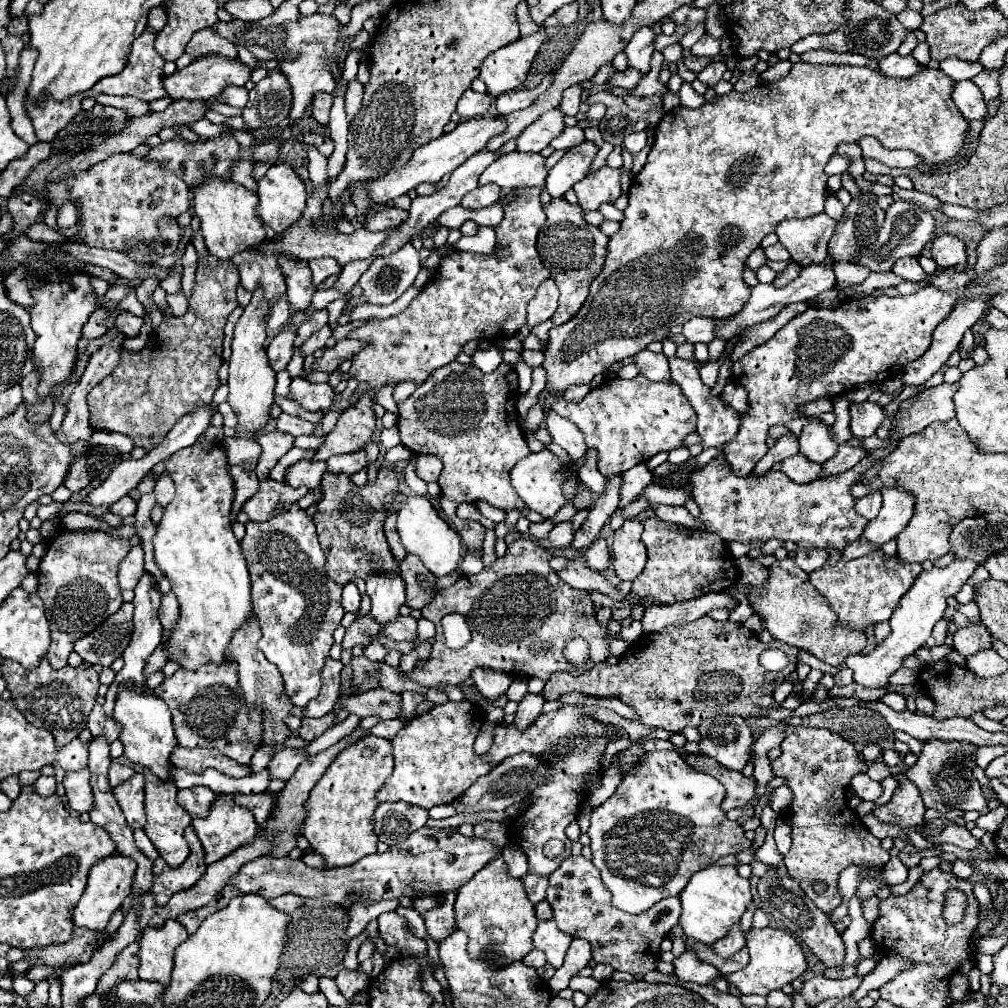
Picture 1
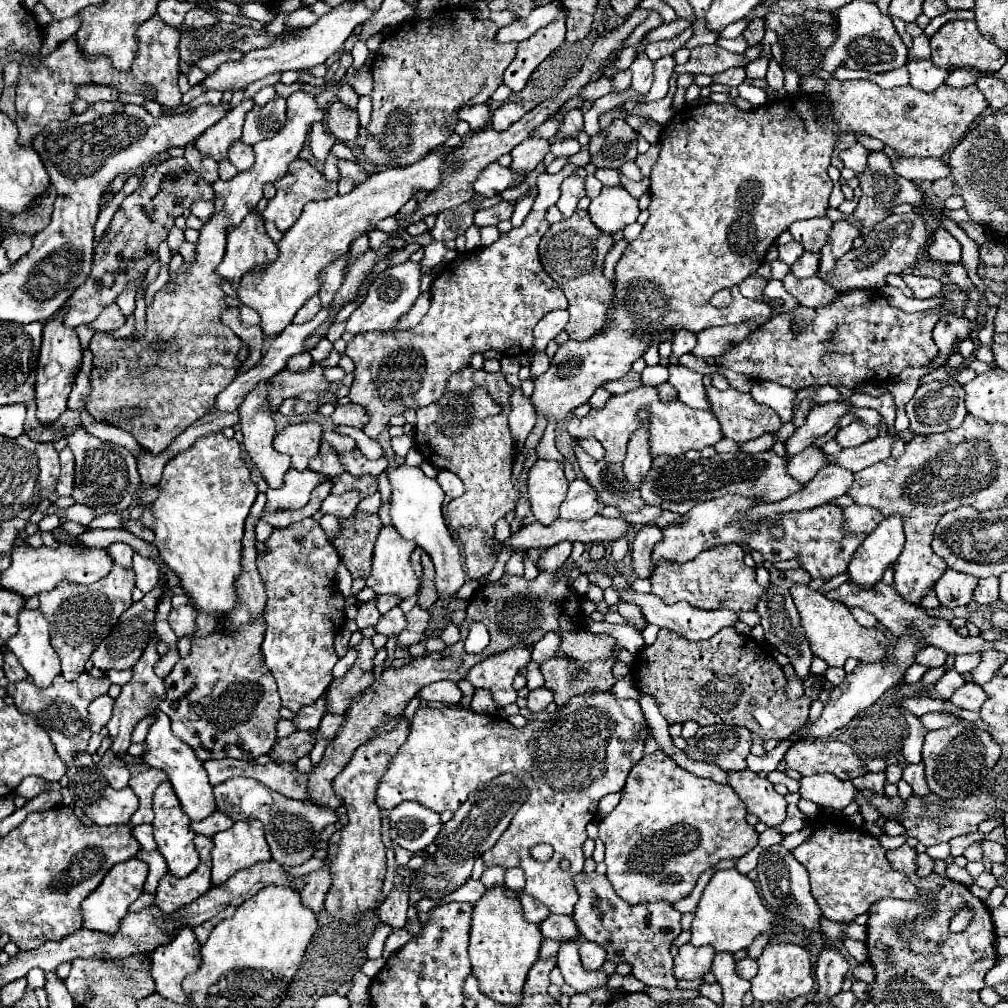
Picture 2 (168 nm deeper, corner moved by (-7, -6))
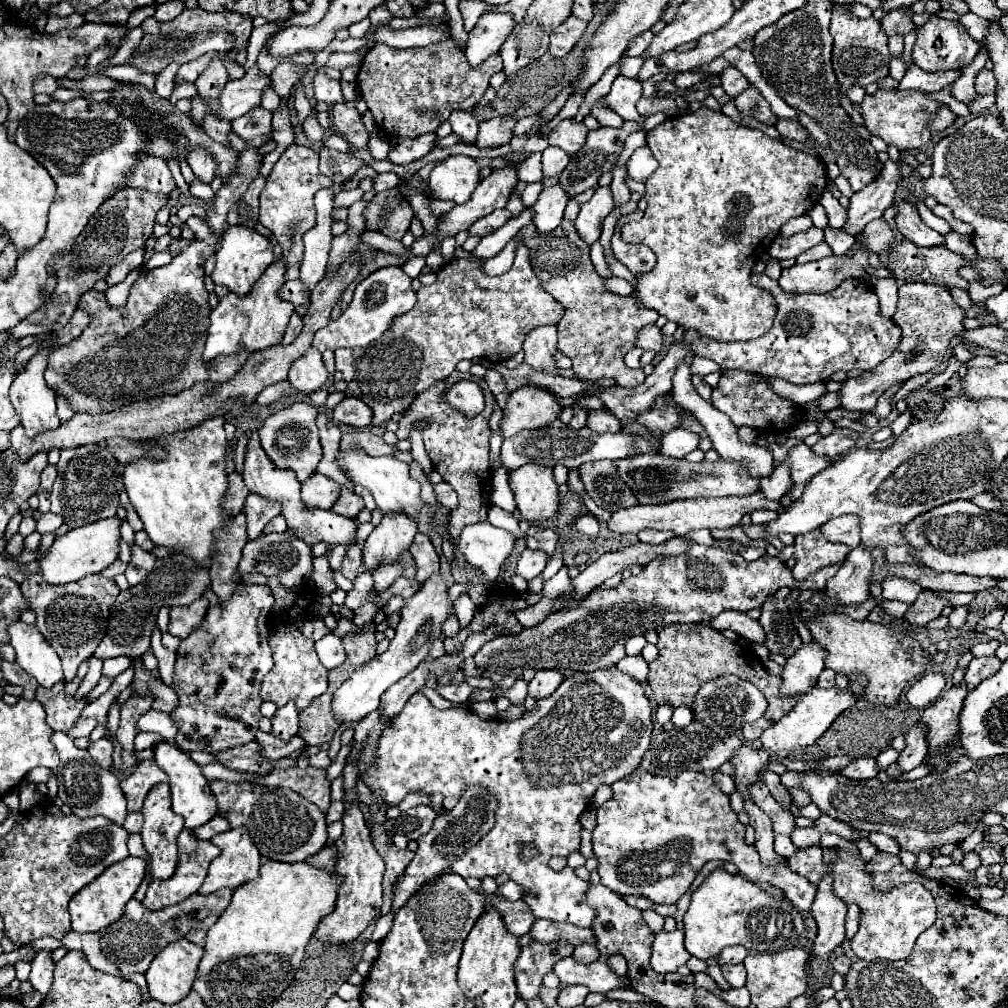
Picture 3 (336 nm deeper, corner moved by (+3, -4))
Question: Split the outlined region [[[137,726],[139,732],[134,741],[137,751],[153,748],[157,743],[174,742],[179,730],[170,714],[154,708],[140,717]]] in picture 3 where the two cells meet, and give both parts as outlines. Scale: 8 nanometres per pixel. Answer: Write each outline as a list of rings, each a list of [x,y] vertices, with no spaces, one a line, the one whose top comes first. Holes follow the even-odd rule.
[[[150,710],[140,717],[137,723],[139,732],[154,732],[165,739],[165,742],[174,742],[179,725],[174,722],[170,714],[162,711]]]
[[[138,732],[135,737],[134,746],[137,751],[143,751],[144,749],[153,748],[157,743],[165,742],[165,739],[158,736],[154,732]]]

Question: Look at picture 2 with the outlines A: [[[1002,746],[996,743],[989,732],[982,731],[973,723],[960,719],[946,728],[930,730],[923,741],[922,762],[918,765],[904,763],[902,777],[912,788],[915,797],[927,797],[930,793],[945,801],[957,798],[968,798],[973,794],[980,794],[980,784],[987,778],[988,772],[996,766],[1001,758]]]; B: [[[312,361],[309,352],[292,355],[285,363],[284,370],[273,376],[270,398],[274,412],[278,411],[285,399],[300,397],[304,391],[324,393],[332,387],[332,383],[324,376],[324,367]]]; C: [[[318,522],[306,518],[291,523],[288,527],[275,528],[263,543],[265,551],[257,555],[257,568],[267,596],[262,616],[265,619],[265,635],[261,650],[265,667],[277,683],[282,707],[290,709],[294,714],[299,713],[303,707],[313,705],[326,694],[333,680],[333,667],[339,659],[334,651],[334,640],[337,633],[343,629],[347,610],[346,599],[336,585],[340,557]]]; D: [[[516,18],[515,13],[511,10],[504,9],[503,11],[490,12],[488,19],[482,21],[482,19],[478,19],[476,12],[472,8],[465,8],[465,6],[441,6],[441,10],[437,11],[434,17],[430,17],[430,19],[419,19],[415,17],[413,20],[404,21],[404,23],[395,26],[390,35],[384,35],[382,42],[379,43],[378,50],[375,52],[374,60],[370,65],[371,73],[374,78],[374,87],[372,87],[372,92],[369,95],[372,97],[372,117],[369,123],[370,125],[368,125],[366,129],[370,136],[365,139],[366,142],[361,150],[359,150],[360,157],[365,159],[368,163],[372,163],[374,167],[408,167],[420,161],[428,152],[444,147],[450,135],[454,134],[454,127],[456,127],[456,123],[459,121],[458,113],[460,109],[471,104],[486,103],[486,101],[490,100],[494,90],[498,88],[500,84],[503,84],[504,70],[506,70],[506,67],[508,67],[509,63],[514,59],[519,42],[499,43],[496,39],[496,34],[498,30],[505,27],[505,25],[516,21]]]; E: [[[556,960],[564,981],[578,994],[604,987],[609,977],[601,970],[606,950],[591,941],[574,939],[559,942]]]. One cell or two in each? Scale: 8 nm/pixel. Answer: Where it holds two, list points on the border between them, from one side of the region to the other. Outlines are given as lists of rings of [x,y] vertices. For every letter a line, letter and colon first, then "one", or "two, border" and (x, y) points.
A: two, border (922, 762), (925, 782), (931, 792)
B: two, border (313, 362), (305, 369), (296, 372), (284, 368)
C: one
D: one
E: two, border (580, 939), (578, 956), (581, 965), (587, 970), (600, 970)

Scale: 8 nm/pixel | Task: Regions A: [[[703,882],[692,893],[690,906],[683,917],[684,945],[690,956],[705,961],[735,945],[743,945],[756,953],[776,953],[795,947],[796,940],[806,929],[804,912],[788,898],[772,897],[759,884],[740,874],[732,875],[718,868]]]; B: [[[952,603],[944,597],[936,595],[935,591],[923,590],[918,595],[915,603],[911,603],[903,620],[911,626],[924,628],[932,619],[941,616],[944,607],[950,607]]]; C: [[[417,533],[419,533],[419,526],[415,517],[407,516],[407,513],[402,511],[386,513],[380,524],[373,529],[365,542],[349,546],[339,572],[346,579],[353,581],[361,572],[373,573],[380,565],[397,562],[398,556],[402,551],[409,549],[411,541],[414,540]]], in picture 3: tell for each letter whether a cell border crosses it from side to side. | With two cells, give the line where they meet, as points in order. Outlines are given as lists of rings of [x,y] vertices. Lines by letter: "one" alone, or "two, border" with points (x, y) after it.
A: one
B: one
C: two, border (362, 544), (362, 558), (361, 571)

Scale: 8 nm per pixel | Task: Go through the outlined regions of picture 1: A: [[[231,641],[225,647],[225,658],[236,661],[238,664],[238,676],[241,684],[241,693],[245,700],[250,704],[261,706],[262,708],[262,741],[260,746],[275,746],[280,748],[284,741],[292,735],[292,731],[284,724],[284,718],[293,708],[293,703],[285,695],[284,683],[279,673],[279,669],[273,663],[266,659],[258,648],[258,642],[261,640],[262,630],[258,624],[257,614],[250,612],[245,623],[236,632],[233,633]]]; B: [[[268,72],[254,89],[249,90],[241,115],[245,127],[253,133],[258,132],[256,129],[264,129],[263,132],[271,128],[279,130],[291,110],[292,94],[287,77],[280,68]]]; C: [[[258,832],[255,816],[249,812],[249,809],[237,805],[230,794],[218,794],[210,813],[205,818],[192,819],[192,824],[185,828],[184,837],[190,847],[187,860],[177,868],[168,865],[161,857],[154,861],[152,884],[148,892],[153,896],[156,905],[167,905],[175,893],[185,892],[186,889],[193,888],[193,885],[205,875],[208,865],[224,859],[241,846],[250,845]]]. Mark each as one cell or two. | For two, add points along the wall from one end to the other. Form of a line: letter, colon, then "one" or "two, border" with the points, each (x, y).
A: one
B: one
C: two, border (192, 824), (191, 826), (202, 847), (204, 862), (207, 865)

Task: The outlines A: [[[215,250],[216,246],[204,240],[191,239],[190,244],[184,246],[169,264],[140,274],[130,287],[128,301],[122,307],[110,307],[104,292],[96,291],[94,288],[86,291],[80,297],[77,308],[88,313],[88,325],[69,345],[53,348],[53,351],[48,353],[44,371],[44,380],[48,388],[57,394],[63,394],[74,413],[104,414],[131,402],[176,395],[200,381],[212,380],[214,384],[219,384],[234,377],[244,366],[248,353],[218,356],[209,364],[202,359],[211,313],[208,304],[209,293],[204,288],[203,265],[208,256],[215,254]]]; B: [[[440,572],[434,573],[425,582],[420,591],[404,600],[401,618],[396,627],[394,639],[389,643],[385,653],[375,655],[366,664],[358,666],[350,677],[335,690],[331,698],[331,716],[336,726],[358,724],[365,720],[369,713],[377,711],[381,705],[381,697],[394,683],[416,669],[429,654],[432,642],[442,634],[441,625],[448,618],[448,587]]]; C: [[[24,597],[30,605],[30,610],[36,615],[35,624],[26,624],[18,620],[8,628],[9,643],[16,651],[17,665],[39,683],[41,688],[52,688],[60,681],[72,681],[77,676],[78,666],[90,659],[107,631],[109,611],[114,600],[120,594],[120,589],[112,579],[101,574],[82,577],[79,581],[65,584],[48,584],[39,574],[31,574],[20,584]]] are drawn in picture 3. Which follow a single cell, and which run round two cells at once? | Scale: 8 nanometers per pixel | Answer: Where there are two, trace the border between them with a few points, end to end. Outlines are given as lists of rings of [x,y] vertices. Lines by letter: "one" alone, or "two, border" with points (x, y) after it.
A: one
B: one
C: two, border (35, 624), (37, 630), (59, 658), (63, 680)

